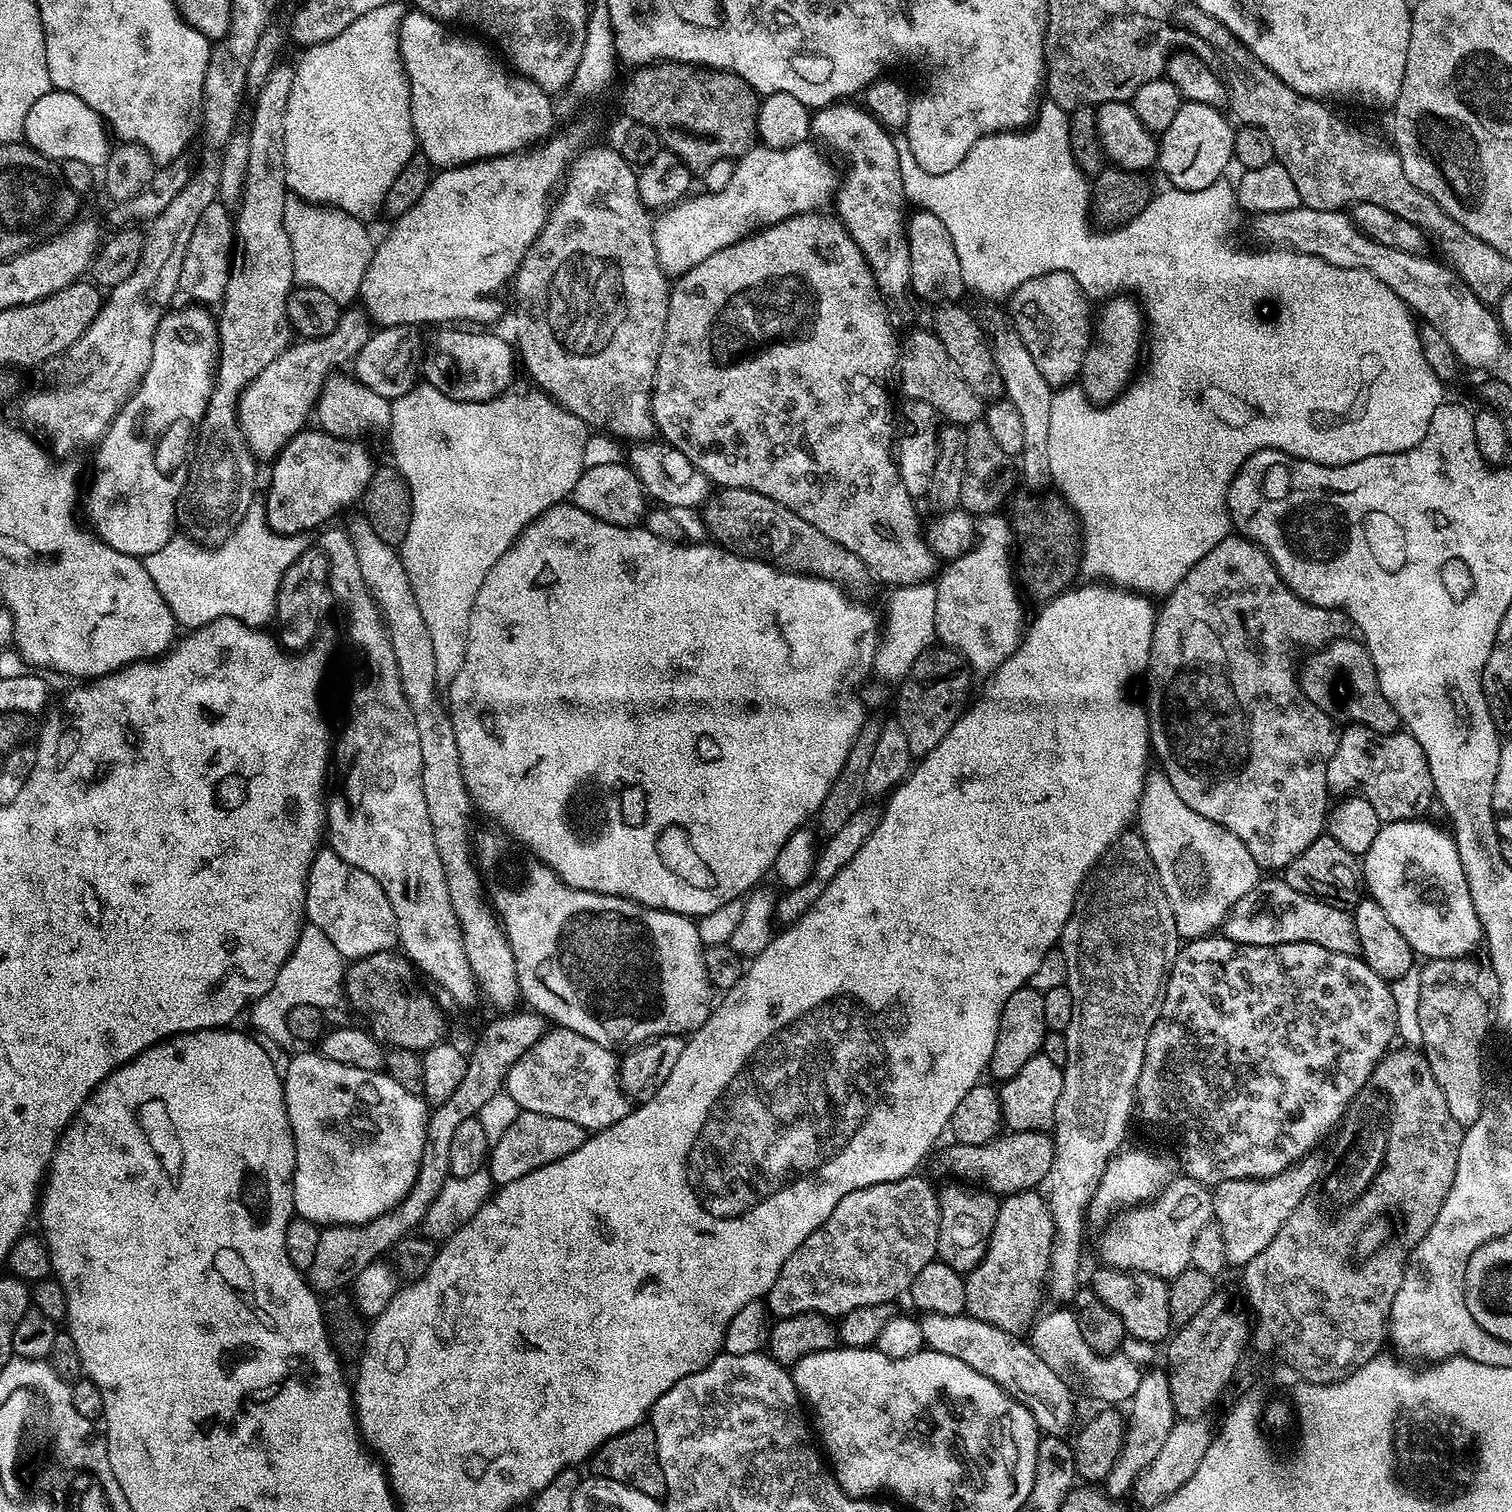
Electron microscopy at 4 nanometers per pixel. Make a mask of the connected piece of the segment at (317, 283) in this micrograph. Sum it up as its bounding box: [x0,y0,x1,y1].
[283,194,376,308]

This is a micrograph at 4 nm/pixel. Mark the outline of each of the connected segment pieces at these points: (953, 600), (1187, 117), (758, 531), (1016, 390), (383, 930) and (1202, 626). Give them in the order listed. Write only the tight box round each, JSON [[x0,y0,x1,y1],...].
[[934,514,1026,673],[1158,103,1236,192],[702,487,869,590],[984,310,1054,490],[304,846,397,961],[1146,534,1350,870]]

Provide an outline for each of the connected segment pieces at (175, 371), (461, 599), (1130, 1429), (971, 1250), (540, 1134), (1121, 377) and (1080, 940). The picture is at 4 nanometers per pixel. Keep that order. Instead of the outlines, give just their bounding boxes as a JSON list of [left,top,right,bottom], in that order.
[[88,306,218,557],[391,382,591,686],[1102,1371,1174,1498],[938,1182,1000,1274],[486,1110,586,1185],[1078,298,1146,406],[1038,834,1182,1302]]

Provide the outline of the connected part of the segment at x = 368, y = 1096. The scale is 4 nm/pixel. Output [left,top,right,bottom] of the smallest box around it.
[284,1051,430,1226]

